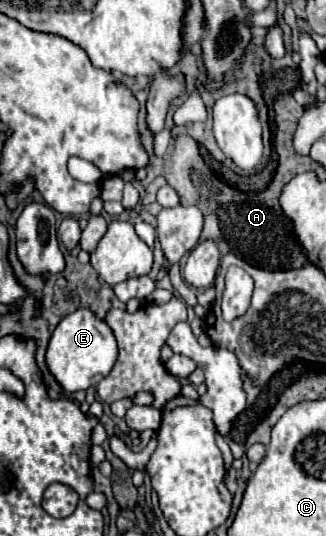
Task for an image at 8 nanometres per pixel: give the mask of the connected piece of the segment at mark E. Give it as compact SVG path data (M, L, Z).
M81 308L73 314L67 314L53 330L45 352L45 364L63 390L77 392L87 390L89 386L97 386L111 372L111 366L115 364L115 354L117 346L111 328L103 320L95 318L91 310Z

